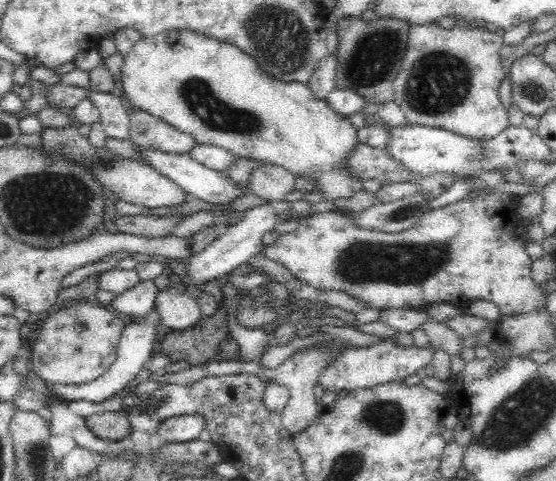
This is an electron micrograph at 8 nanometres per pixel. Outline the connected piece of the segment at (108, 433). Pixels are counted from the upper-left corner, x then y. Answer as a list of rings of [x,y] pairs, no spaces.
[[[121,410],[95,413],[84,419],[91,432],[106,441],[120,441],[129,434],[131,428],[127,415]]]

